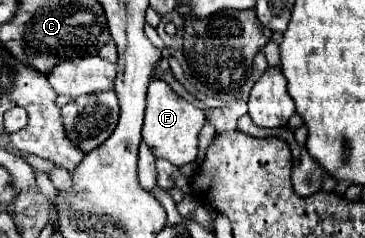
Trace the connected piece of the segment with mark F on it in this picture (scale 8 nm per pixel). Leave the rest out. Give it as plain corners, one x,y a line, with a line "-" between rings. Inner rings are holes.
152,80
148,88
148,106
144,118
144,142
152,154
196,154
198,156
198,134
206,118
200,108
178,96
166,82

